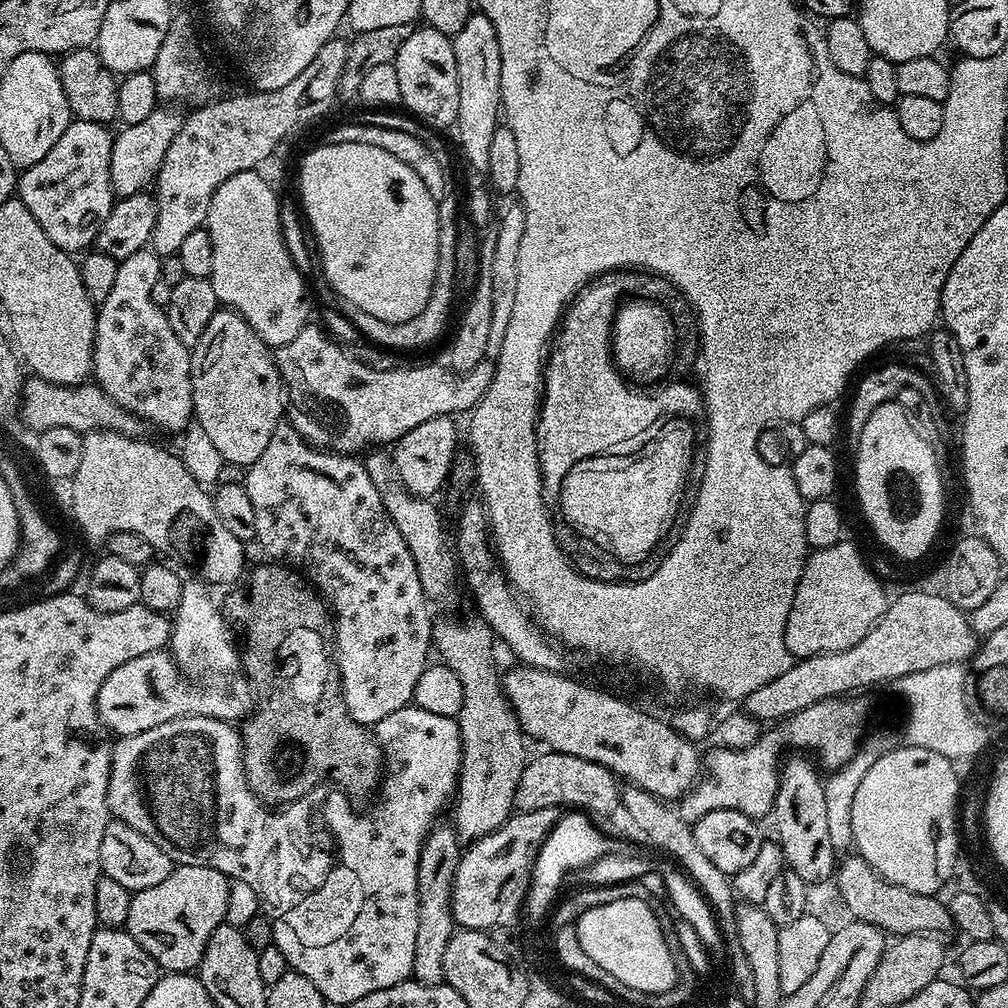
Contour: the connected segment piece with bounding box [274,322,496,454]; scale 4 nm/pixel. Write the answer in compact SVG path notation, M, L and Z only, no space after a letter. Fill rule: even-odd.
M305 324L299 334L290 338L290 342L275 349L274 359L287 403L291 411L292 408L296 411L295 423L301 436L313 448L322 448L325 452L360 454L373 446L388 446L401 440L407 432L414 430L414 426L422 426L422 422L430 422L430 418L452 416L456 412L471 413L486 394L496 373L495 363L488 358L478 362L476 368L466 373L453 372L443 363L420 364L417 368L384 368L379 372L378 369L355 360L350 353L343 352L322 329L315 328L314 324Z

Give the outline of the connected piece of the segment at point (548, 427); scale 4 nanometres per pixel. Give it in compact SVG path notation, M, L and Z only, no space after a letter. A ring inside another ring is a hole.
M617 270L589 280L568 305L542 369L542 399L536 421L536 453L545 508L552 510L559 505L562 478L566 478L570 466L591 456L628 456L640 445L656 437L666 422L679 419L692 422L696 415L701 415L702 397L695 383L665 379L647 386L633 386L612 359L612 324L621 304L629 298L655 298L664 302L667 296L676 295L676 287L659 272Z

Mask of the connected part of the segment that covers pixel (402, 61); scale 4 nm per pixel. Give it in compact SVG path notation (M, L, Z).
M427 26L417 27L402 42L394 61L398 74L400 104L415 119L425 125L450 129L458 118L458 65L455 62L454 46L446 34Z

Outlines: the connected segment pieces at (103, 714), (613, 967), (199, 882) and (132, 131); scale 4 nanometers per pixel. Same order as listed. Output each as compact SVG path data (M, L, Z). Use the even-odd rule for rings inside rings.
M161 650L142 658L134 658L118 666L118 670L111 672L106 682L102 682L96 709L100 714L101 725L109 733L117 737L142 734L142 730L150 730L162 722L176 719L177 716L192 714L196 704L204 704L204 700L196 700L201 689L188 685L180 677L181 669L171 655L164 660L167 654L167 651Z
M629 894L619 898L608 898L603 902L593 903L588 906L588 916L580 920L580 940L584 940L584 948L604 964L606 973L614 975L619 982L632 987L639 994L657 992L663 994L671 992L676 985L676 971L674 970L674 956L662 938L662 929L658 927L658 921L654 919L656 908L648 905L646 901L639 900L635 894Z
M176 864L158 886L132 893L126 930L168 974L188 974L199 969L210 934L225 923L230 880L206 866Z
M157 106L144 122L125 124L120 128L120 133L115 133L110 154L110 182L117 197L133 196L145 191L160 173L166 150L170 150L170 142L174 142L174 134L178 134L182 123L181 113L176 113L172 108L175 107Z

